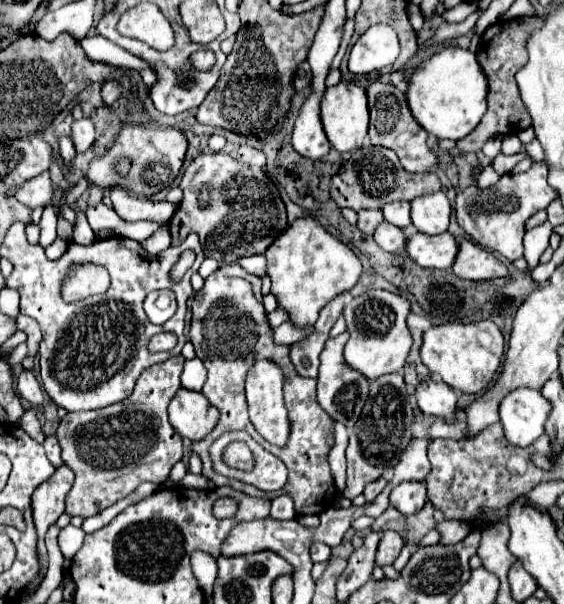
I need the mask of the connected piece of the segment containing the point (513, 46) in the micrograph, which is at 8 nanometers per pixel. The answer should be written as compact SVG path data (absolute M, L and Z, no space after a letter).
M518 17L512 21L498 21L492 27L488 27L482 35L482 43L478 47L478 63L484 69L484 75L488 79L488 111L484 113L480 125L464 139L460 139L456 143L458 151L468 153L468 151L478 151L478 147L482 147L490 137L494 135L504 135L508 133L520 133L522 129L528 129L532 125L530 115L524 107L524 103L520 101L520 93L518 93L518 85L516 85L516 71L528 61L528 53L526 53L526 41L530 37L530 33L536 27L542 27L542 19L540 17Z

